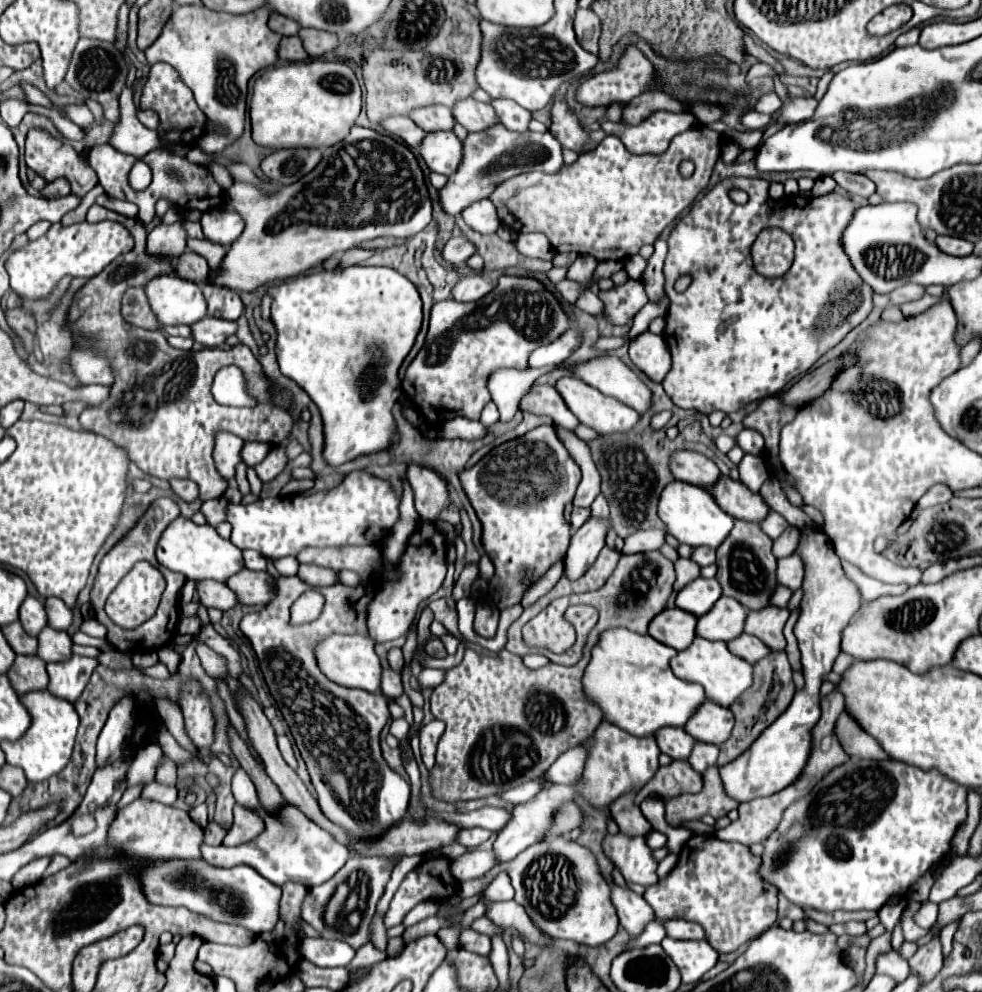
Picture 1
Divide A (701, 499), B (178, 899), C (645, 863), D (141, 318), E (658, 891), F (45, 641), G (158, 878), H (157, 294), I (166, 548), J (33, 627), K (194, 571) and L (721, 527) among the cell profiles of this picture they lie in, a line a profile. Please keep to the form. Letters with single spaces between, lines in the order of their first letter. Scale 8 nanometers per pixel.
A L
B G
C
D
E
F
H
I K
J

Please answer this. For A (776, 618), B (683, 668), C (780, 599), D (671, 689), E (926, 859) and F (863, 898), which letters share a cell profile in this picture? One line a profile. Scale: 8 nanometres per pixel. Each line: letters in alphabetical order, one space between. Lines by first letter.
A
B
C
D
E F

